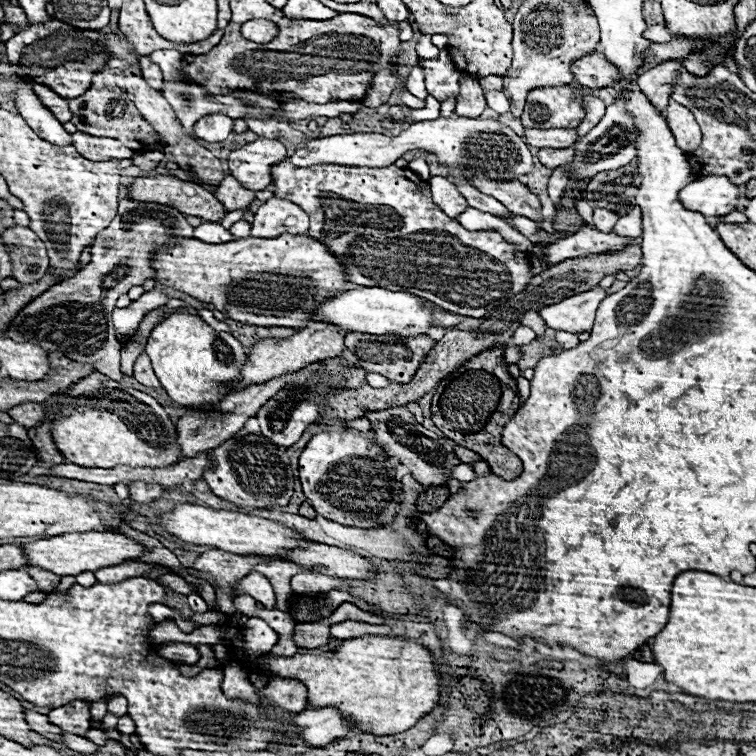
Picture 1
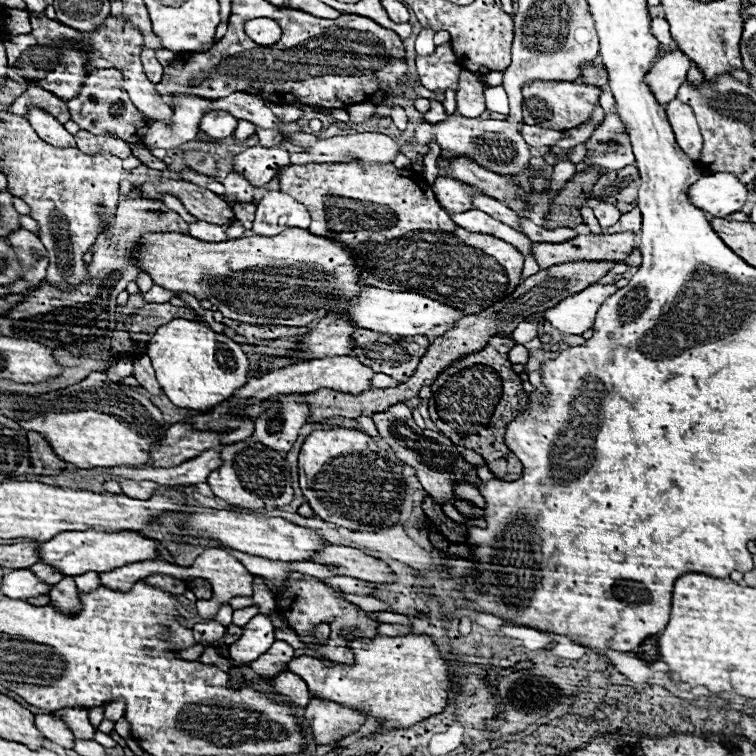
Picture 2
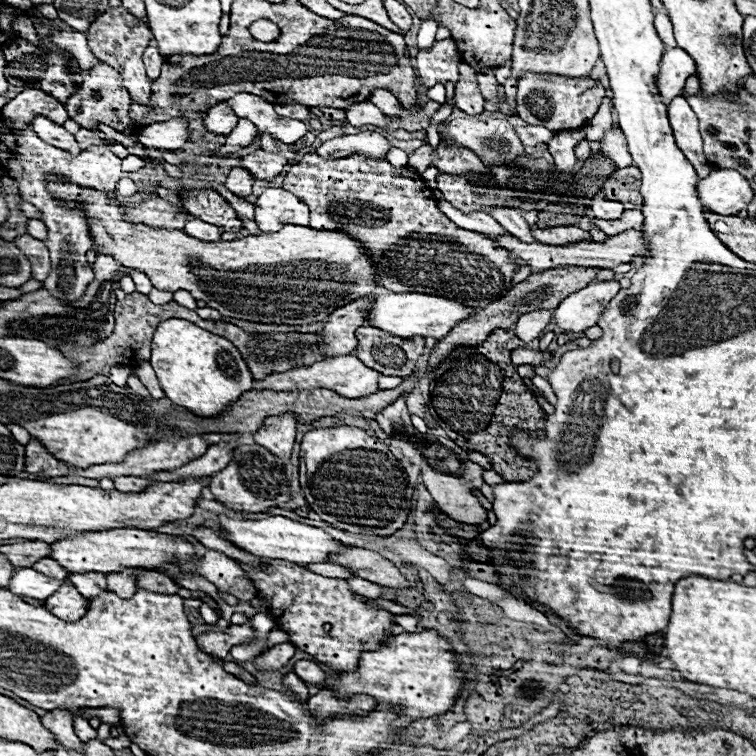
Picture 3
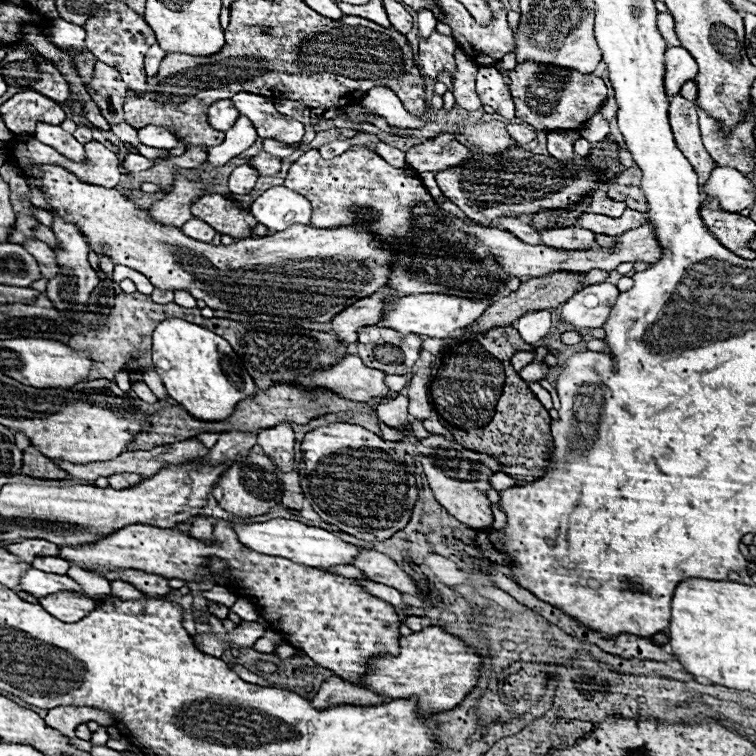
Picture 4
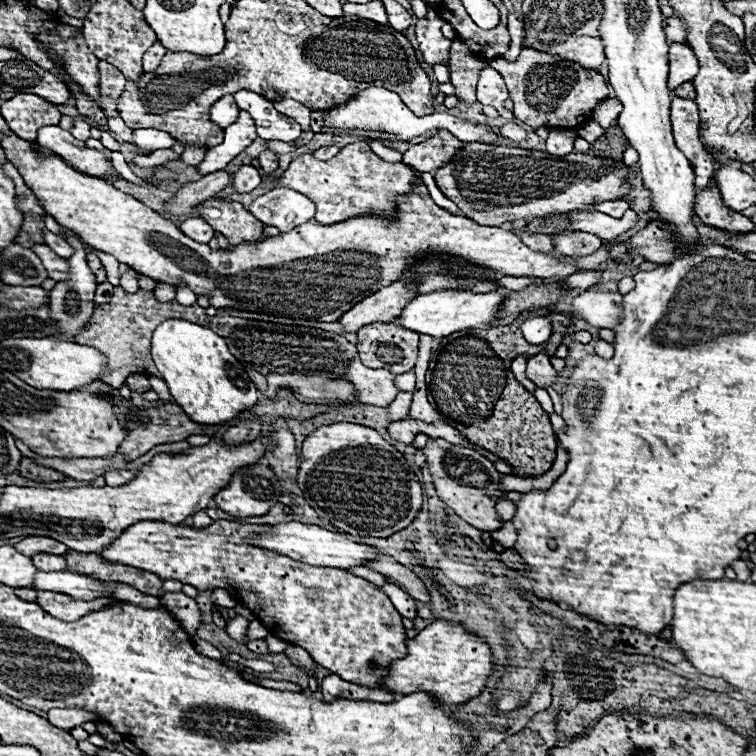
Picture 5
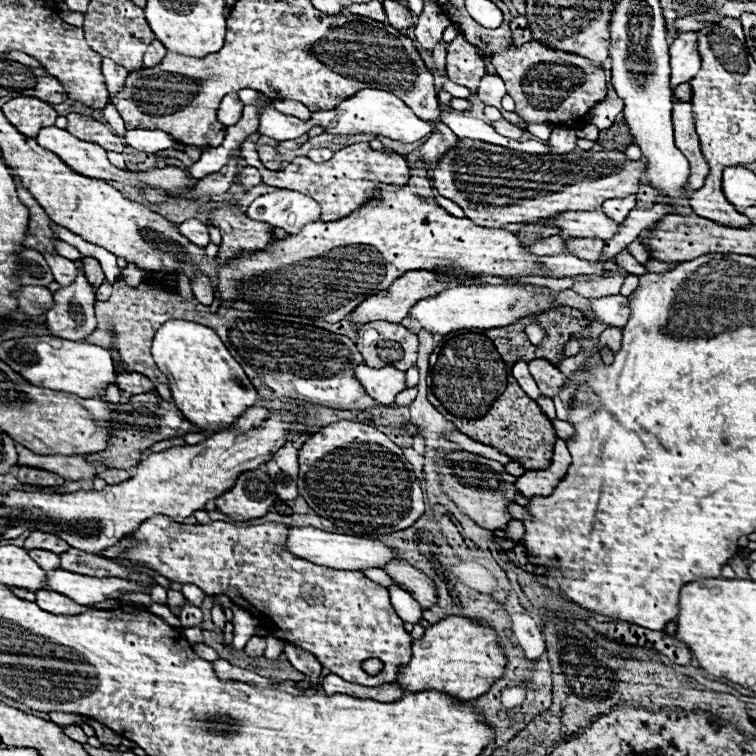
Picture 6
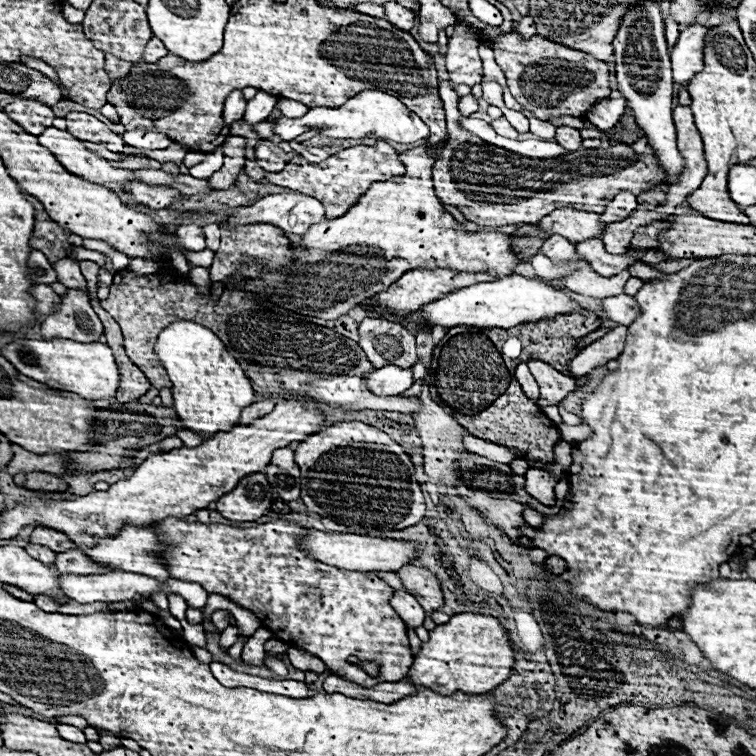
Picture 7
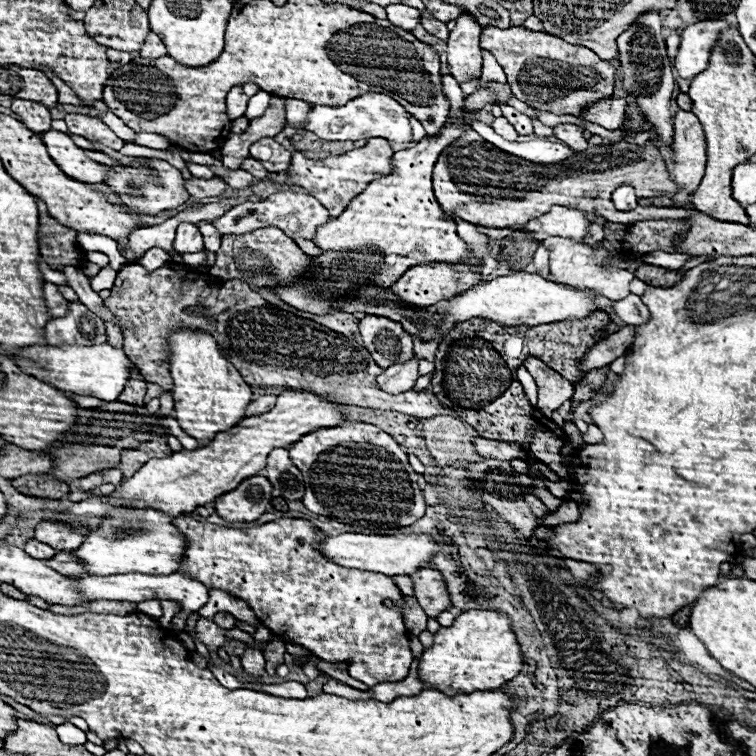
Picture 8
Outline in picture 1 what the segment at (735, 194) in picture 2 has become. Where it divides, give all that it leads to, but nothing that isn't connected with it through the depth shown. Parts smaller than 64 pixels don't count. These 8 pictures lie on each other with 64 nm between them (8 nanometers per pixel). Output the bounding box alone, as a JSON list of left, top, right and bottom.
[680,174,740,216]

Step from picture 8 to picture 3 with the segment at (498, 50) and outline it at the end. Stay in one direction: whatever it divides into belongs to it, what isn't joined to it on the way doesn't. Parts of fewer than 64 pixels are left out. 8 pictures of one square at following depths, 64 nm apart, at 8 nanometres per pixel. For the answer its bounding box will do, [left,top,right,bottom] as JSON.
[516,74,606,132]

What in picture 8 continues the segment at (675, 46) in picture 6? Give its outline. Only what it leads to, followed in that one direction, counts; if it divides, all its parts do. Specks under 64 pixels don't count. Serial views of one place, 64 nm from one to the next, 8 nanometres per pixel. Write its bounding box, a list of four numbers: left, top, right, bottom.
[676,20,732,78]

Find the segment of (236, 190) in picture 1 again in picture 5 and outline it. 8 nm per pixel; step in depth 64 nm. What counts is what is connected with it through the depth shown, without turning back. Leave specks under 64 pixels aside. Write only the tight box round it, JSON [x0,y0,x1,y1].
[232,164,262,194]

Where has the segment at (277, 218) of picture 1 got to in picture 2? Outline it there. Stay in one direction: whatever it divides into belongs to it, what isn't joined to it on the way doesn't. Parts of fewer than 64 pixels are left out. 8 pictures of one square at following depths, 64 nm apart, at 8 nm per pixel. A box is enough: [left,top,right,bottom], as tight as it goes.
[252,190,310,236]

